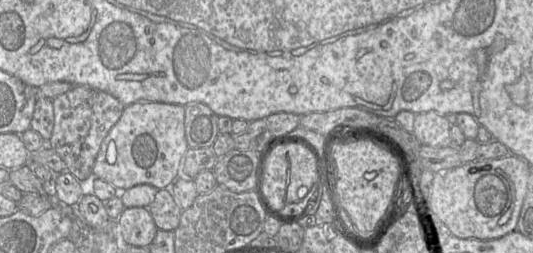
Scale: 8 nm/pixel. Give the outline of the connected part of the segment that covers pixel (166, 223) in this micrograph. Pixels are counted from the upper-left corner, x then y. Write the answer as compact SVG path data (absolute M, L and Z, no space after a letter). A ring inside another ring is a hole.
M171 185L157 191L148 209L157 228L165 231L174 231L178 227L183 212L172 195Z

